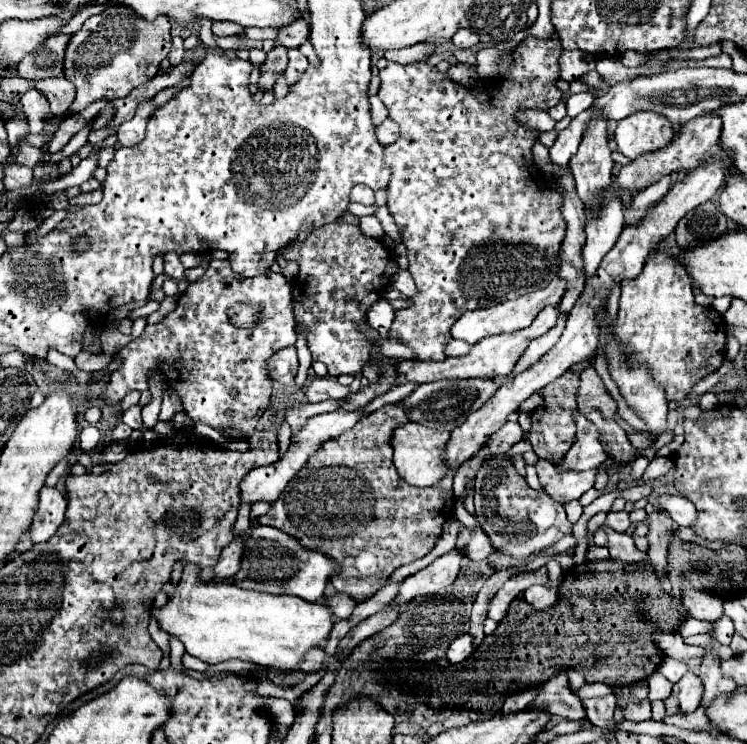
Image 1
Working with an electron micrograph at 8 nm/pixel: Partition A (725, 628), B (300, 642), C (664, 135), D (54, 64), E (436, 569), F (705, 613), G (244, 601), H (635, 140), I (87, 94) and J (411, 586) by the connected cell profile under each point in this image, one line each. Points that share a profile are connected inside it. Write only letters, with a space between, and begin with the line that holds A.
A
B G
C H
D
E J
F
I

